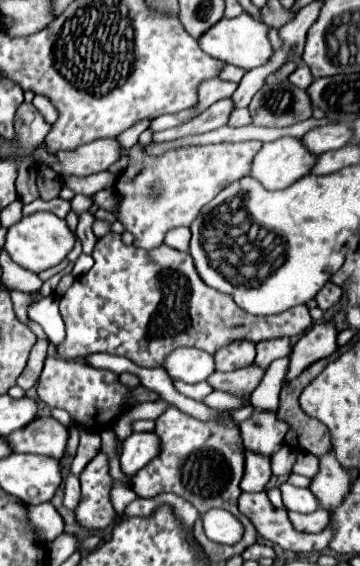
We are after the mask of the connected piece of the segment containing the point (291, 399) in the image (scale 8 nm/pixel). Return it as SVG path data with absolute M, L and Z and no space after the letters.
M324 357L324 359L318 359L316 363L312 363L310 367L306 367L296 379L292 379L292 381L286 381L284 385L282 385L282 391L280 391L280 407L278 407L278 419L280 421L284 421L284 423L288 423L290 425L290 429L288 429L288 433L286 433L286 445L290 445L290 447L294 447L296 451L304 451L304 453L312 453L312 455L316 455L316 457L322 457L324 453L328 453L330 451L331 445L331 436L330 432L318 419L312 419L300 409L300 403L298 403L298 397L300 397L300 393L324 371L324 367L328 365L332 361L332 357Z

